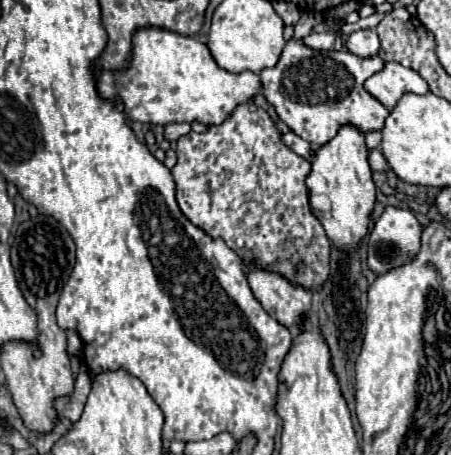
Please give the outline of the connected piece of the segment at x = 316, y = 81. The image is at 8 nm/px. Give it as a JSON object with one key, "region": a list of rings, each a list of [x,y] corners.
{"region":[[[291,39],[277,65],[263,69],[259,77],[263,95],[275,107],[279,119],[311,145],[321,145],[333,139],[341,123],[353,123],[363,133],[383,127],[389,109],[381,107],[363,87],[363,81],[381,67],[383,61],[377,55],[361,59],[349,51],[315,51]]]}

